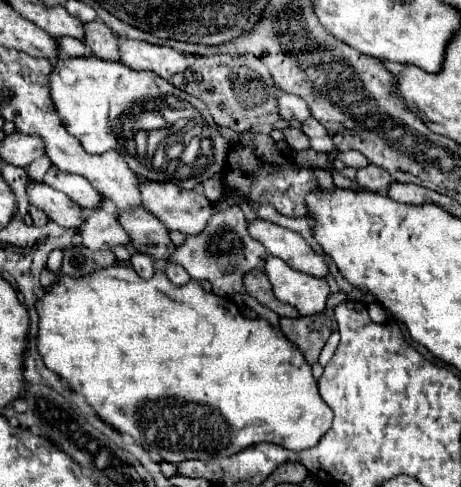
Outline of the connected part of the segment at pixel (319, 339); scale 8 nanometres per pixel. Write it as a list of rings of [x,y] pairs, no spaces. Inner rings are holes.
[[[324,312],[300,318],[280,318],[280,328],[286,338],[300,348],[308,364],[314,364],[332,334],[332,320]]]

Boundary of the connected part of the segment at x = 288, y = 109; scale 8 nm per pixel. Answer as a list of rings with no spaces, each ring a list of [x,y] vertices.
[[[282,92],[280,98],[278,98],[278,104],[280,104],[280,114],[282,114],[284,120],[304,122],[304,120],[308,120],[312,116],[308,104],[300,96],[296,96],[296,94]]]

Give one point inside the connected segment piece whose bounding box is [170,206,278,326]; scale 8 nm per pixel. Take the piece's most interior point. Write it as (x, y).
(224, 253)

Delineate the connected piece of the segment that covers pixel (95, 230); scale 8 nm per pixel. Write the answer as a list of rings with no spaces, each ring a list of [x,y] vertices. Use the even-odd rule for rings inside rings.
[[[106,204],[104,208],[96,210],[82,226],[80,226],[82,244],[90,250],[110,250],[114,246],[130,246],[128,234],[120,228],[116,220],[116,208]]]

